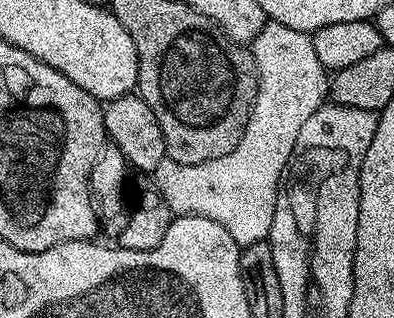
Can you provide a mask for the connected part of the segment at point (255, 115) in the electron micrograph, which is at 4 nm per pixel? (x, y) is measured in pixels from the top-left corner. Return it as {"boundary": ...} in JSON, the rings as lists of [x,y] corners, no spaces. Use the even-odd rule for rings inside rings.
{"boundary":[[[268,20],[257,38],[251,41],[249,51],[255,59],[259,89],[237,146],[233,146],[229,154],[221,154],[221,158],[213,158],[200,164],[182,164],[166,159],[153,173],[154,191],[165,198],[172,214],[209,218],[217,222],[217,226],[225,226],[225,230],[229,230],[229,238],[233,238],[233,242],[241,246],[256,244],[270,237],[279,186],[283,183],[287,163],[297,142],[297,134],[301,134],[305,118],[312,116],[329,96],[329,73],[321,66],[321,62],[317,62],[317,54],[313,51],[313,42],[308,33],[289,30],[289,26],[281,26],[281,22]]]}

